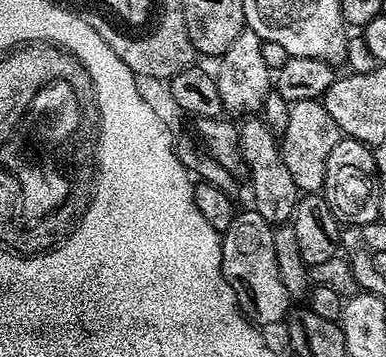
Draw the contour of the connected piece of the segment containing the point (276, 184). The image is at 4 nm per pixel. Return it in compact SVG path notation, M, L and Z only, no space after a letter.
M253 115L242 120L239 128L241 130L241 154L245 160L247 170L247 182L253 188L252 208L256 209L263 219L271 226L278 227L292 222L293 212L297 210L299 200L299 190L295 187L295 182L291 180L291 175L287 171L287 166L283 164L283 155L279 137L269 129L268 123L260 116Z

